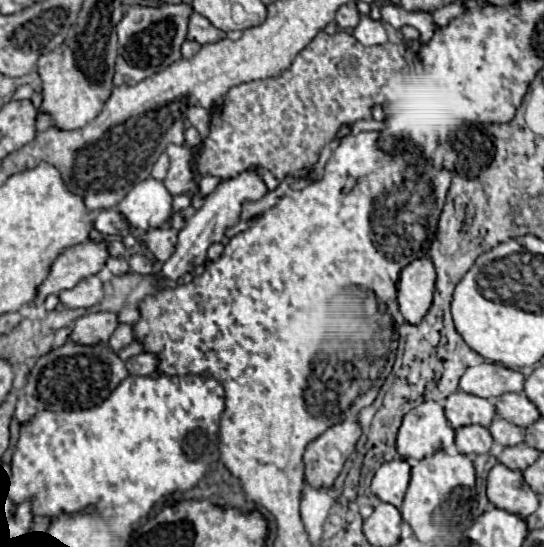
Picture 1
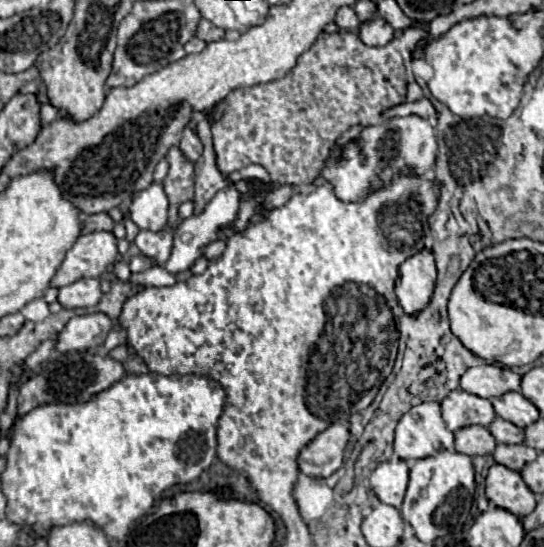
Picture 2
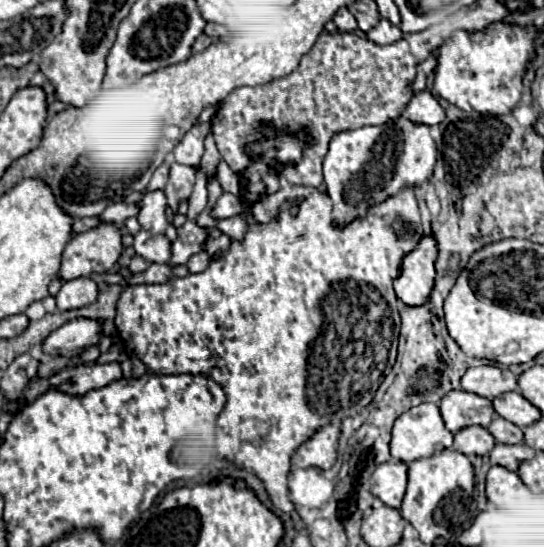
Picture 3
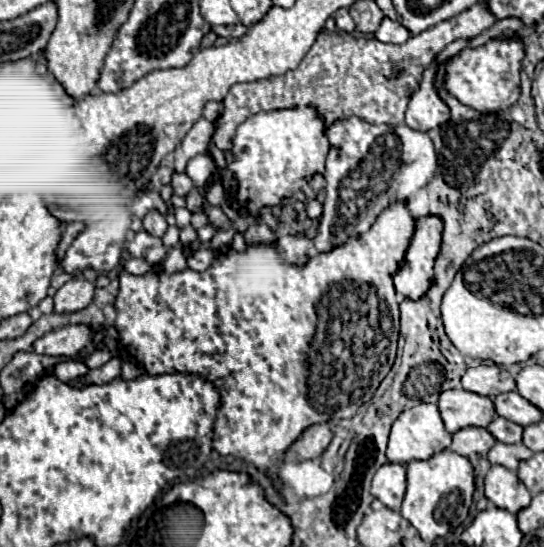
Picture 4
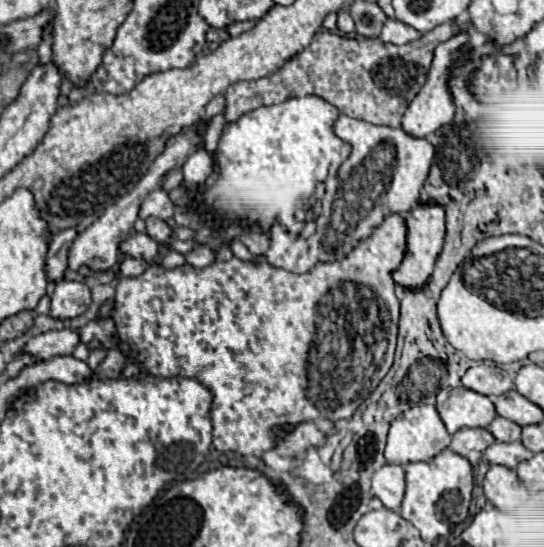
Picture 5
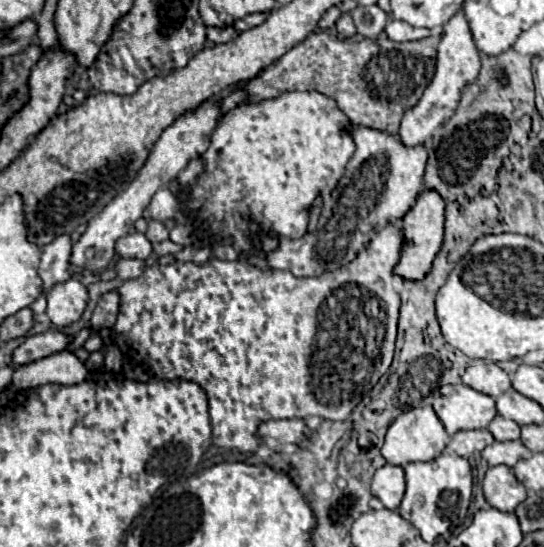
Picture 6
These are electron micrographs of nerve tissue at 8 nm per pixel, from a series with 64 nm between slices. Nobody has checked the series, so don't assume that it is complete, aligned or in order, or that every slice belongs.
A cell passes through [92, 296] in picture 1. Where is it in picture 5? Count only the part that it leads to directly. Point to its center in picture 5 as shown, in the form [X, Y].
[70, 299]

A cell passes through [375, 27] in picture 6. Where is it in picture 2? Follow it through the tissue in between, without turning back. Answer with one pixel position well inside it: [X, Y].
[365, 9]

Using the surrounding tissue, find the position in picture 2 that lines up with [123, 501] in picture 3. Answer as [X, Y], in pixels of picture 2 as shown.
[123, 501]

